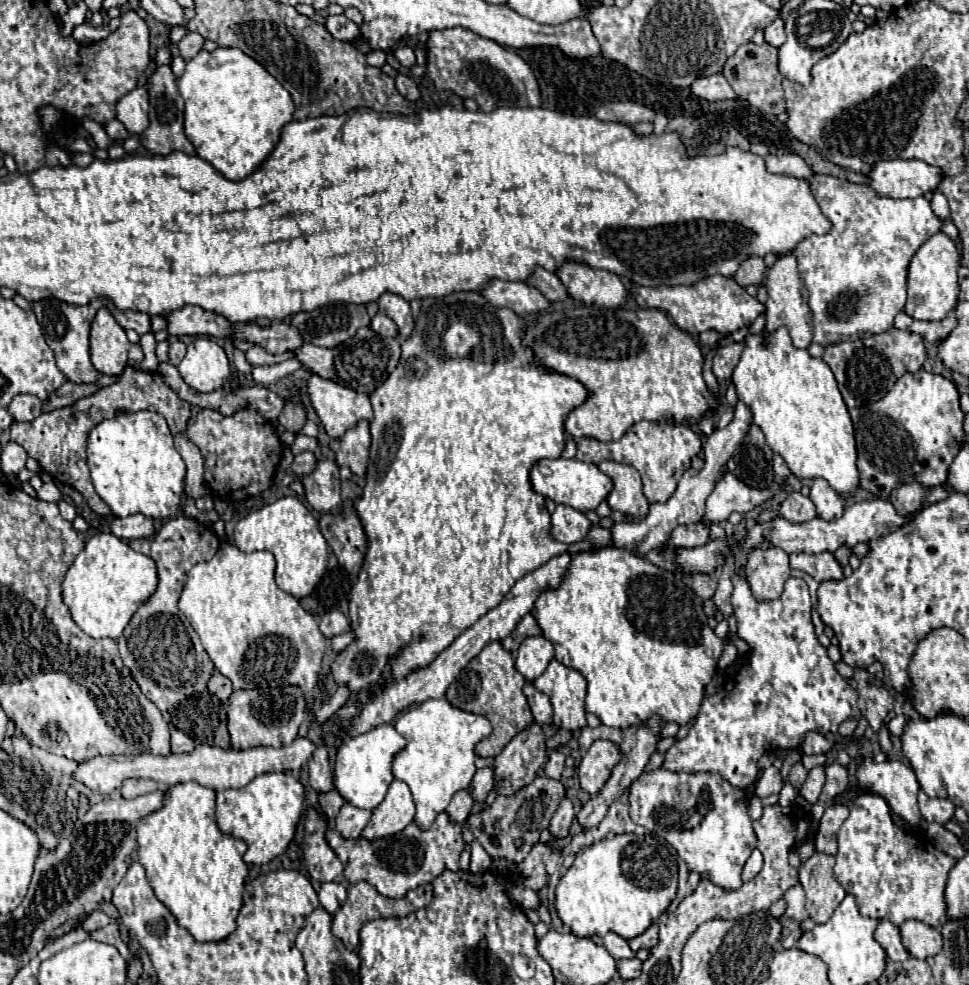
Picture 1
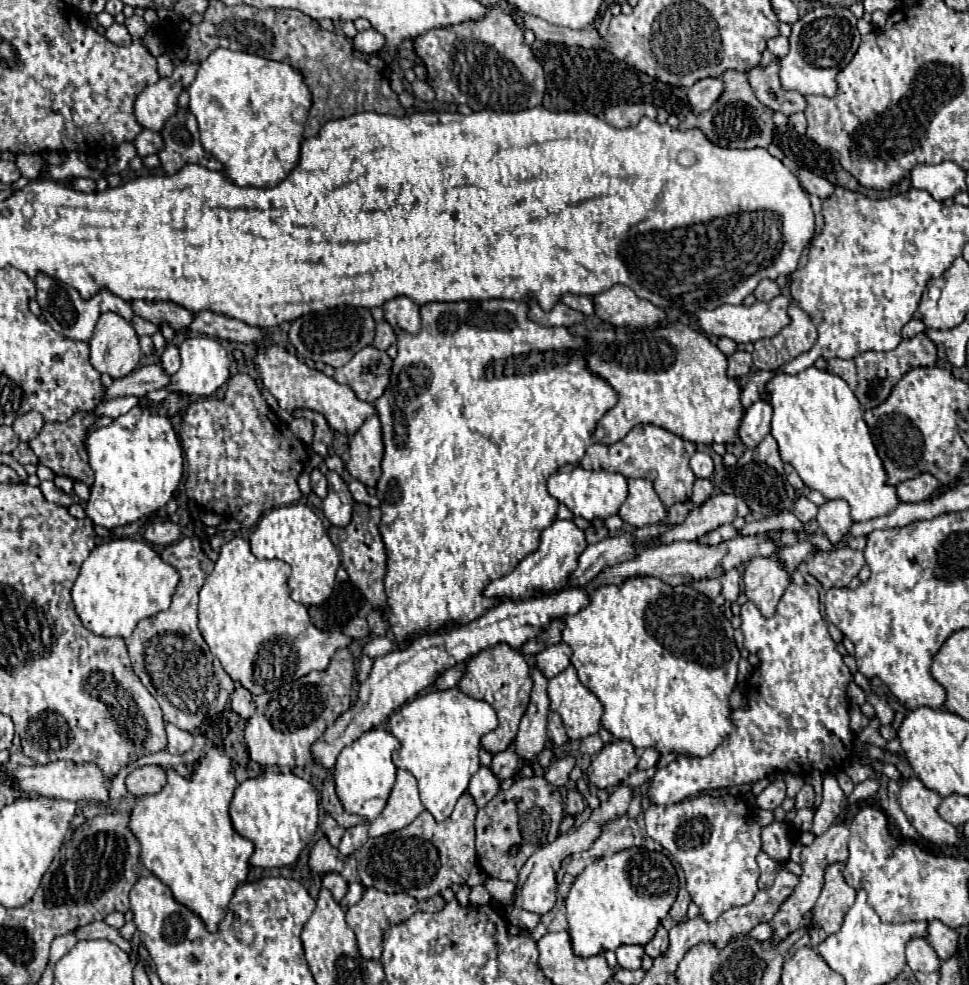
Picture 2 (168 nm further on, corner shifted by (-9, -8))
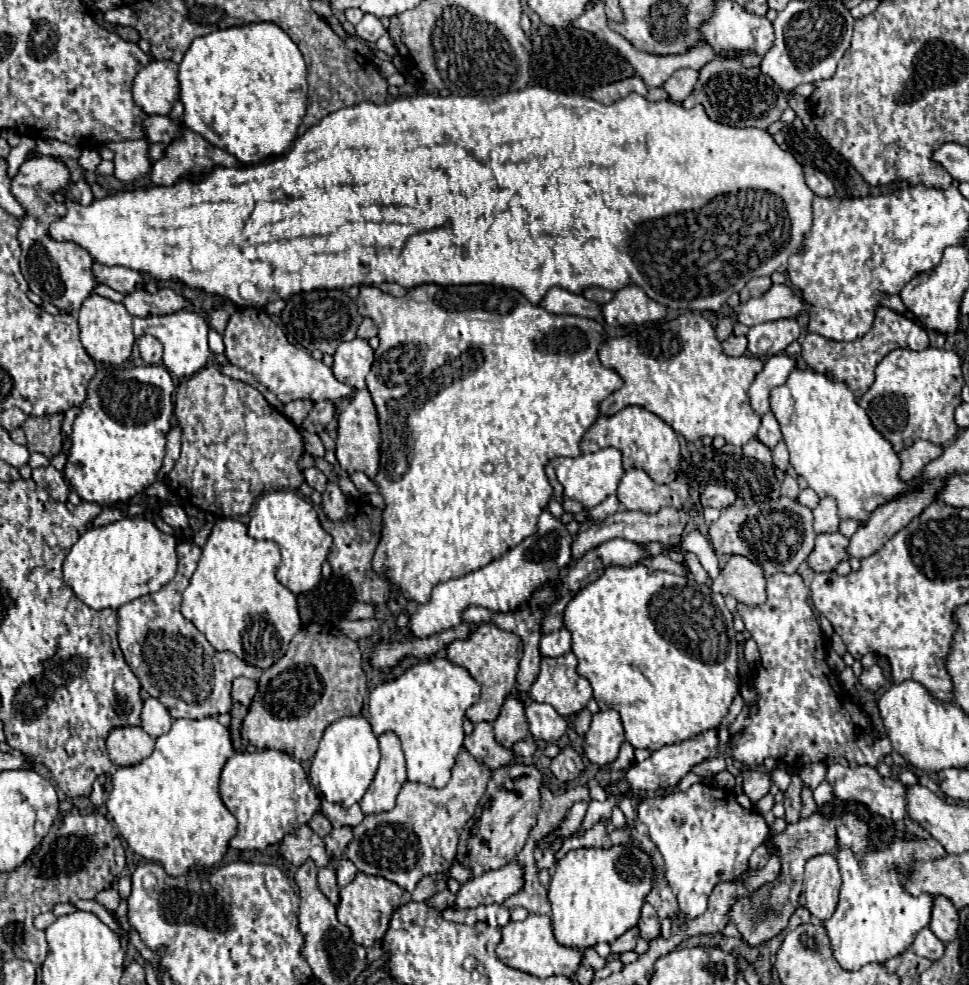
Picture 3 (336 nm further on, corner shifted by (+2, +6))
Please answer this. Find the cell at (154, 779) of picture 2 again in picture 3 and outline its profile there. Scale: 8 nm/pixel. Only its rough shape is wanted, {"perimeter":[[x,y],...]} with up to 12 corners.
{"perimeter":[[114,728],[110,760],[136,766],[152,754],[154,738],[142,728]]}

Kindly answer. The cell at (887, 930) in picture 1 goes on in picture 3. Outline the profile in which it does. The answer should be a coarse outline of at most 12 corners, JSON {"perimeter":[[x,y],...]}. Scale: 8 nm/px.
{"perimeter":[[922,928],[912,942],[912,952],[940,960],[944,944]]}

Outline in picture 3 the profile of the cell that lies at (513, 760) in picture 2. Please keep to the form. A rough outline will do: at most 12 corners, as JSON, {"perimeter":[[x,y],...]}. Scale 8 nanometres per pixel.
{"perimeter":[[508,696],[492,726],[496,742],[510,748],[526,738],[524,704]]}

